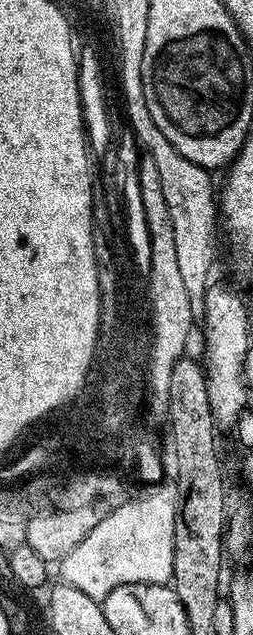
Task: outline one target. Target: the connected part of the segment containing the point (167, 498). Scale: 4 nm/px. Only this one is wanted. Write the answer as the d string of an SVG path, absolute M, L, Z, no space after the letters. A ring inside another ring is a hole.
M171 484L148 485L141 489L139 495L128 497L121 508L117 508L69 556L65 556L61 563L63 569L62 581L66 585L85 592L85 596L102 600L109 596L115 588L125 584L141 584L148 582L154 586L162 586L171 582L173 576L173 528L175 527L175 487Z

